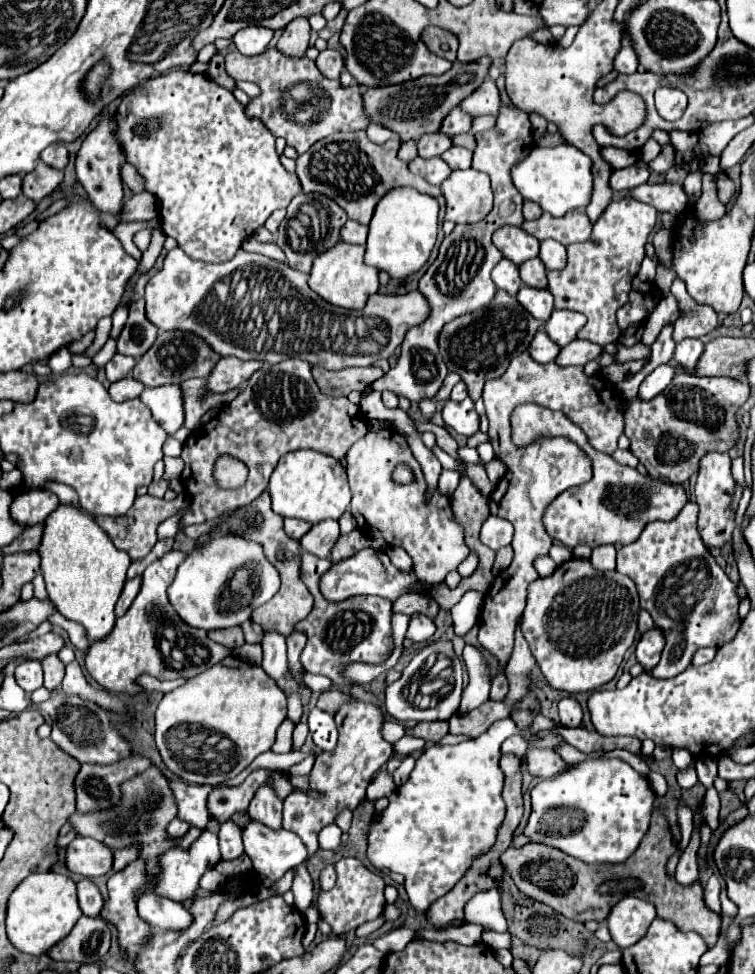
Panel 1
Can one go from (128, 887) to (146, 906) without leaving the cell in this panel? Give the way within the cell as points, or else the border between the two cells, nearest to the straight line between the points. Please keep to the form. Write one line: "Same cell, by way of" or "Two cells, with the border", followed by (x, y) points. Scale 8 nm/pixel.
Two cells, with the border (145, 889), (140, 893), (140, 896), (137, 898), (137, 912), (139, 913), (139, 916), (152, 928), (153, 932)

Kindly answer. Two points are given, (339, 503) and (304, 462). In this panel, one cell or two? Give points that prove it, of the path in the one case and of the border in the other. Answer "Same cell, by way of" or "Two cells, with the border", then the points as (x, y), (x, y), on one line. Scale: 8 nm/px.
Same cell, by way of (327, 471), (313, 472)

